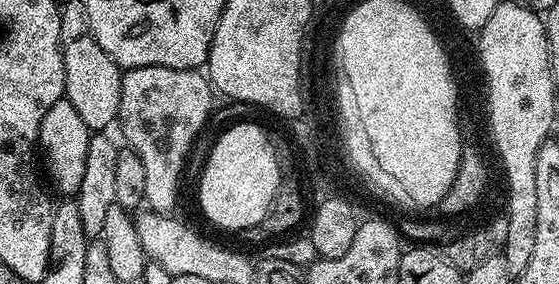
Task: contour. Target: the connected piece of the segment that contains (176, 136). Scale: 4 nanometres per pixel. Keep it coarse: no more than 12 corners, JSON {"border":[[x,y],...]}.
{"border":[[201,69],[126,70],[117,125],[170,212],[216,91]]}

